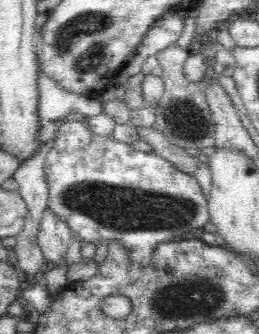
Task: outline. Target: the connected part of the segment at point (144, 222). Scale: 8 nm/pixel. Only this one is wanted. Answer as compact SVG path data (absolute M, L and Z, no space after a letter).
M76 118L61 122L55 137L44 166L48 181L48 207L83 243L122 241L122 245L128 247L128 258L133 265L147 265L157 245L175 241L183 233L203 228L210 221L208 200L195 177L176 169L159 155L137 151L112 137L95 135Z

